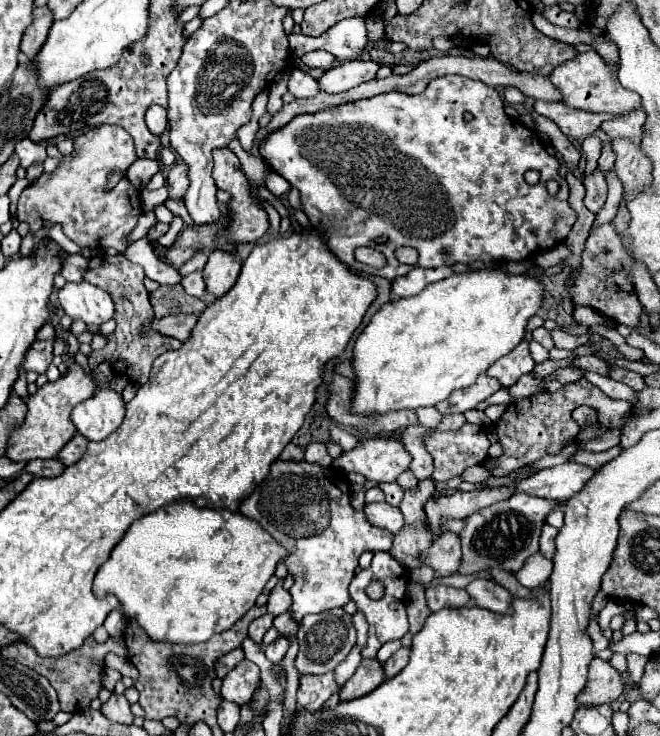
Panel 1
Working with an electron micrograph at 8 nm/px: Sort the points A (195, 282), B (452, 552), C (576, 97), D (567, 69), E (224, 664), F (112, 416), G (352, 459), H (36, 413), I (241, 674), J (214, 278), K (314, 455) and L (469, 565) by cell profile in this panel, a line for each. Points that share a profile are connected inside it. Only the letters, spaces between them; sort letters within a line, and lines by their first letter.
A
B
C D
E
F
G
H
I
J
K
L

